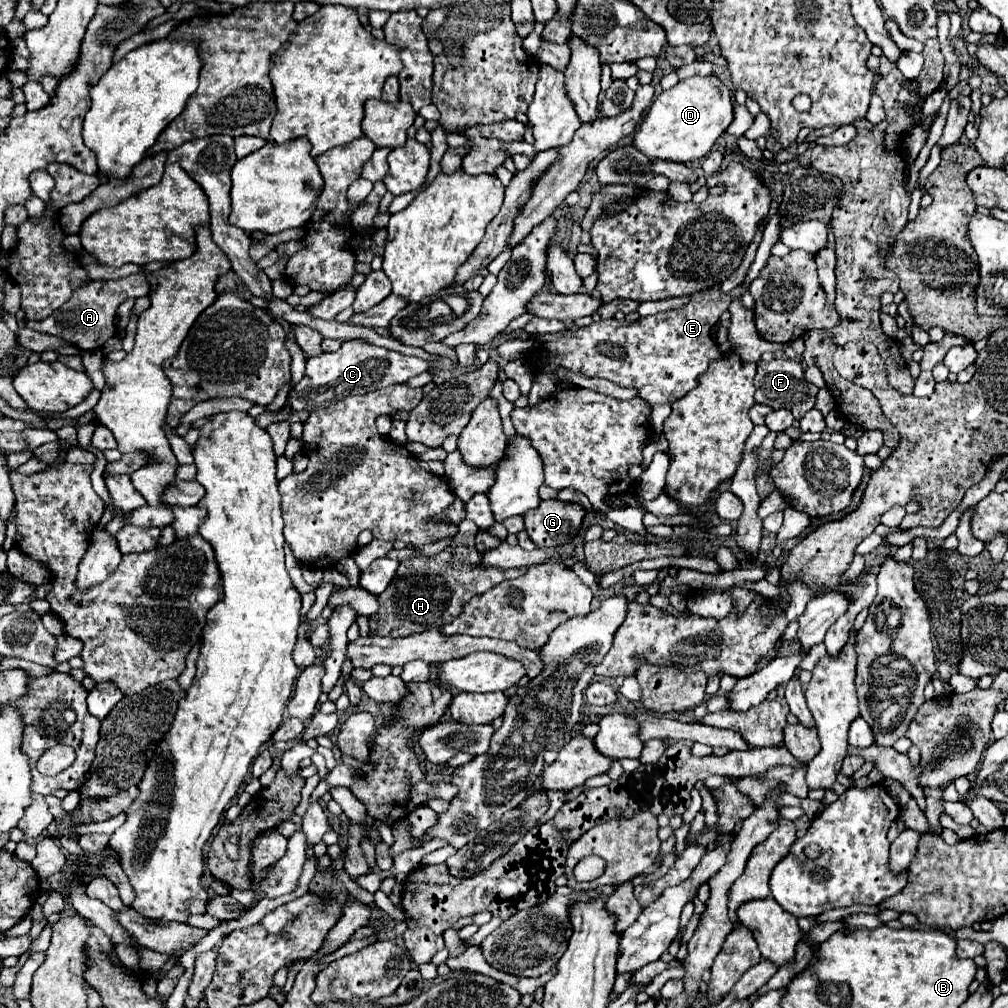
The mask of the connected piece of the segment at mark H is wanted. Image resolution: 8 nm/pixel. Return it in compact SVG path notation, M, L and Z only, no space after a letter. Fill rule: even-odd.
M462 519L458 525L460 533L454 537L450 547L440 551L434 557L416 555L412 559L400 561L396 579L386 587L384 593L378 597L378 611L370 615L370 631L380 637L408 637L428 629L440 629L452 619L456 619L462 607L478 593L492 589L494 585L520 577L526 569L498 569L498 567L484 567L480 563L480 553L474 547L474 537L478 533L476 523Z

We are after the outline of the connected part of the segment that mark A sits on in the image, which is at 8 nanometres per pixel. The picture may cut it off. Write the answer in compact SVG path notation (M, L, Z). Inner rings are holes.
M134 273L134 275L122 277L118 281L86 281L84 287L78 287L74 291L74 295L58 311L54 311L48 319L26 321L26 327L40 331L40 333L56 335L62 341L76 345L84 351L96 351L96 349L102 349L110 337L116 335L114 315L116 315L118 305L124 303L126 299L144 297L148 293L150 293L150 283L144 273Z

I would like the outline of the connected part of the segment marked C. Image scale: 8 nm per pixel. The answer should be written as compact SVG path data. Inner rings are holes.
M362 339L344 341L336 353L322 353L306 361L306 377L288 393L286 407L292 411L314 411L316 407L328 407L328 403L336 403L336 399L344 399L348 395L364 395L388 385L406 383L410 377L420 375L426 369L428 363L418 357L380 349Z

